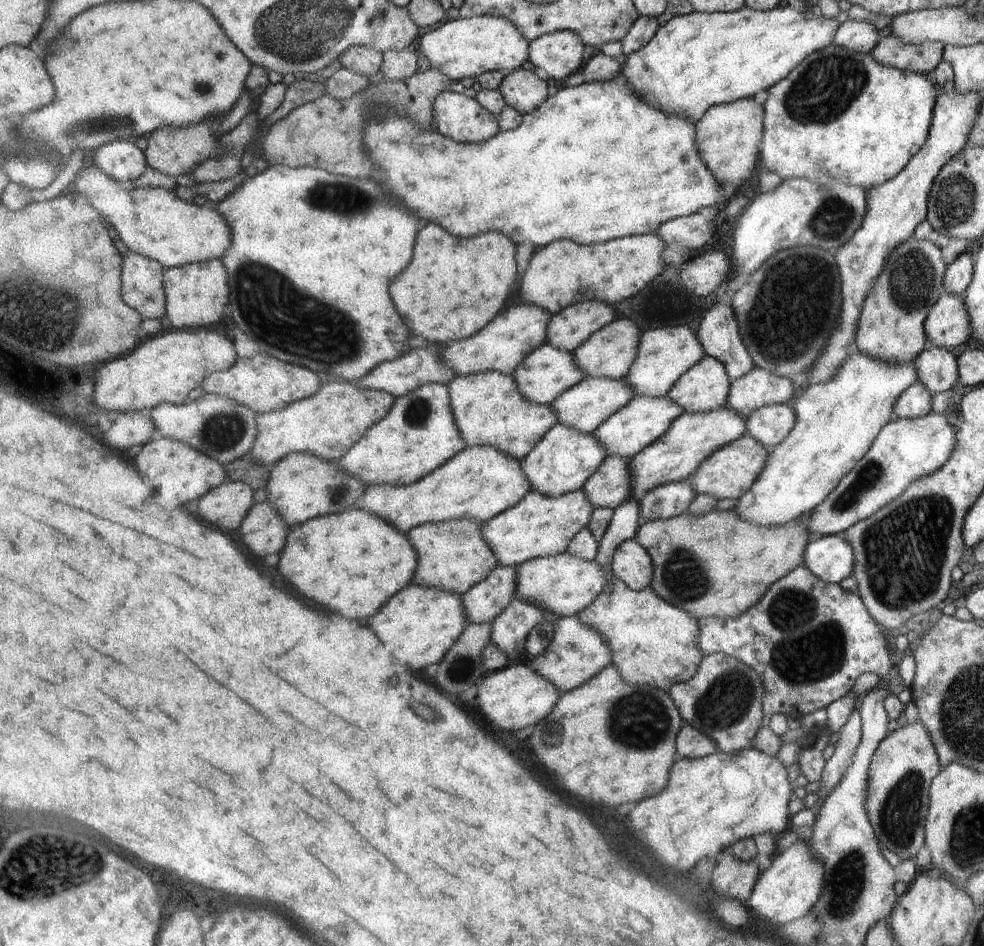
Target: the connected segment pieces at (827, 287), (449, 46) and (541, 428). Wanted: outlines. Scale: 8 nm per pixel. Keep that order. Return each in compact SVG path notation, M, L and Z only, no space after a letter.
M811 245L777 251L775 256L771 256L771 268L759 268L759 272L755 272L739 292L735 292L729 306L737 322L739 338L755 367L767 372L772 370L779 378L789 377L807 371L819 356L839 318L839 269L833 256L832 252Z
M481 15L447 20L420 38L416 53L423 54L435 70L447 74L452 82L460 82L463 78L479 78L495 71L506 74L516 71L530 60L530 46L530 40L507 17Z
M490 370L481 374L456 377L448 384L451 410L459 432L462 432L466 448L493 446L517 460L522 460L541 439L557 424L559 417L551 405L535 404L519 392L513 376Z

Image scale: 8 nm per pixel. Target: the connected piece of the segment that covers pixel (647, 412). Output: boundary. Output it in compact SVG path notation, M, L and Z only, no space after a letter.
M667 395L659 398L636 396L625 408L621 408L617 414L611 416L606 423L597 428L593 432L593 436L605 446L607 456L633 458L666 435L674 420L677 420L683 413L683 408L679 404L675 404Z

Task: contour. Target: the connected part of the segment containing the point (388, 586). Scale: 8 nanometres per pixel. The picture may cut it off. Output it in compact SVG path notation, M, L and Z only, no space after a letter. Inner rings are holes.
M355 509L345 511L339 514L332 514L329 516L322 516L307 521L305 524L299 525L298 527L291 528L290 534L287 536L287 548L281 552L281 564L279 564L279 572L283 574L283 578L291 578L289 582L301 592L305 594L309 600L313 602L319 602L327 608L331 608L333 612L345 616L345 618L355 618L355 620L361 620L361 618L369 618L369 616L375 616L389 599L393 599L399 591L413 583L415 572L419 566L419 555L418 549L415 548L414 544L411 544L408 533L401 532L391 521L385 520L382 516L377 516L374 512L365 512L363 509Z

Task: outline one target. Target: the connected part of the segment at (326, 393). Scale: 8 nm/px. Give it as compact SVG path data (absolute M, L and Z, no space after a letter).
M344 379L324 380L315 396L291 403L281 412L258 415L258 442L250 454L257 464L266 467L274 466L287 455L302 452L339 461L374 424L389 414L395 400L388 392L357 388Z

